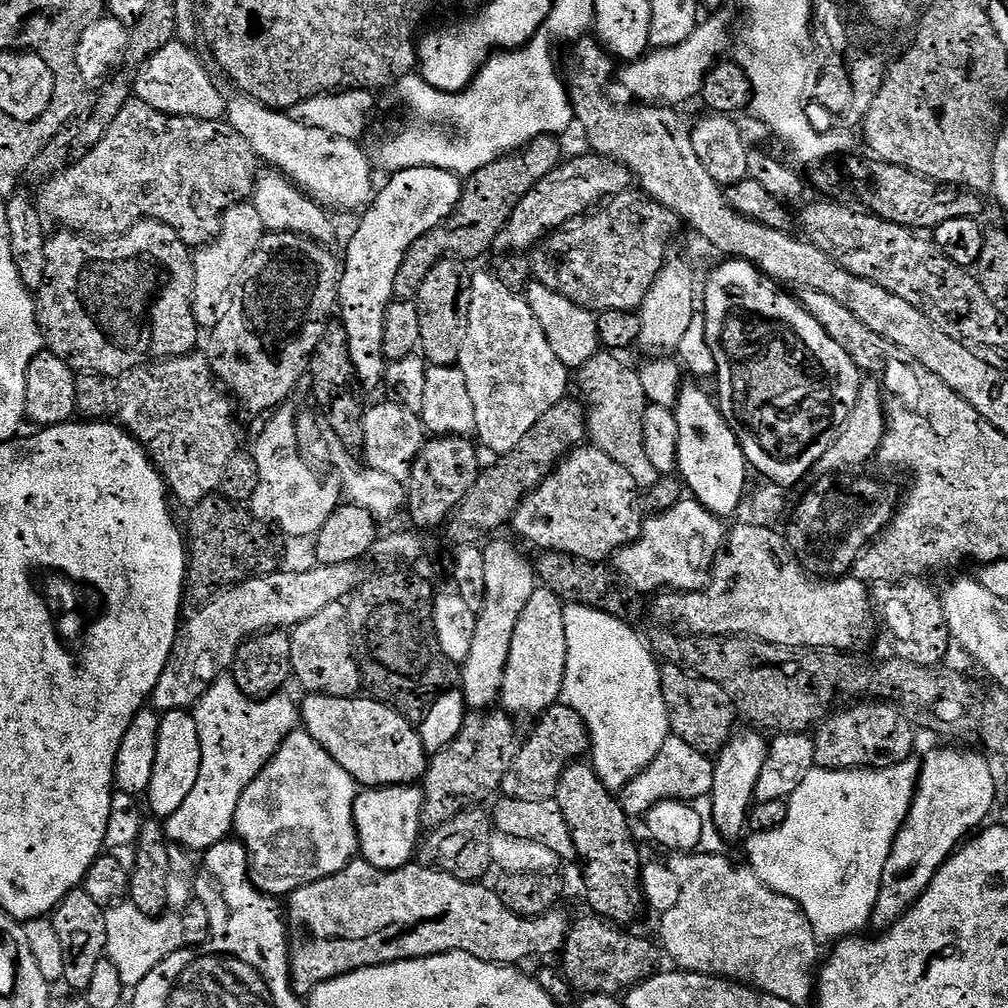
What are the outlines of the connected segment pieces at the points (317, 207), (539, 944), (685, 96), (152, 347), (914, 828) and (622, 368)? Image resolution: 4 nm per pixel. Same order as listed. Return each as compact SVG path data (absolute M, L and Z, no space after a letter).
M280 172L273 173L266 176L261 175L257 179L254 193L254 203L265 227L272 228L272 225L276 225L277 228L275 229L280 232L290 229L298 232L301 236L309 236L325 246L336 244L344 246L354 239L354 234L359 226L359 219L353 213L340 210L332 211L320 204L319 201L313 200L288 176Z
M356 858L348 864L340 873L332 877L322 878L308 886L303 894L297 895L296 908L304 912L304 920L308 923L308 936L300 940L300 949L295 949L294 964L300 967L300 976L304 980L309 980L309 985L315 986L324 984L327 980L333 980L339 976L345 976L351 972L357 972L359 968L373 968L379 964L393 964L399 960L417 960L423 956L441 956L447 952L469 952L472 956L478 956L483 960L488 960L492 964L507 964L509 966L519 965L519 960L528 960L531 956L548 956L551 952L559 953L566 944L566 933L569 931L570 924L567 924L562 917L557 914L545 914L539 918L529 918L520 916L514 909L509 908L503 895L499 891L491 892L488 888L483 888L480 884L471 884L471 879L461 878L459 875L441 870L439 867L423 868L419 862L408 864L404 868L395 868L388 872L375 863Z
M722 12L710 19L703 19L698 25L697 32L689 35L686 41L678 45L662 47L662 50L651 51L643 58L629 63L620 74L618 80L633 95L633 99L641 103L655 103L664 106L682 106L683 103L699 93L700 81L715 67L715 64L722 58L720 57L730 46L730 24L732 16L728 12Z
M145 219L137 221L137 224L128 233L116 237L95 238L83 233L75 233L71 230L60 230L60 233L53 239L51 237L46 244L46 259L50 283L45 285L42 292L44 296L42 300L40 298L41 311L43 315L44 312L46 314L46 322L44 318L44 334L49 351L60 359L65 360L73 369L78 368L82 370L81 372L111 376L113 378L119 378L127 372L132 372L135 368L143 367L149 361L150 356L148 356L148 353L153 355L151 357L157 359L172 359L175 356L191 355L197 349L195 346L198 342L200 327L196 323L192 310L195 294L193 253L183 240L185 240L183 235L176 228L159 220Z
M944 748L941 752L930 753L928 761L923 761L918 785L920 799L892 850L890 883L876 906L874 916L877 921L885 920L885 925L891 926L915 907L927 895L940 867L995 810L996 772L992 769L992 760L980 752L971 752L968 748Z
M601 351L591 358L579 372L578 384L581 399L586 410L587 435L591 445L602 450L636 480L636 487L647 492L652 489L662 475L654 468L645 450L646 423L644 414L648 399L642 386L640 373L624 364L619 355Z

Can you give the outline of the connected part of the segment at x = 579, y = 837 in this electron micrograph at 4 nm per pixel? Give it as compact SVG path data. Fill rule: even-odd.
M574 762L564 769L555 800L573 830L577 849L586 858L586 868L642 868L628 816L613 796L613 791L603 783L593 765Z

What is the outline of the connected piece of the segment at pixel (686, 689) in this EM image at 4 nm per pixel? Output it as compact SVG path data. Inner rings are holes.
M671 665L661 669L661 677L667 684L666 699L671 713L671 731L704 755L717 755L734 734L732 728L735 720L738 720L734 702L720 685L694 676L679 665Z

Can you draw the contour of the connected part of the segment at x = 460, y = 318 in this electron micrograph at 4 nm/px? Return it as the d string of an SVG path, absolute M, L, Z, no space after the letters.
M452 258L439 260L427 274L416 295L419 305L423 308L426 315L424 320L425 325L422 327L420 336L420 348L422 352L424 350L424 354L428 360L427 363L433 367L451 367L455 365L460 359L461 348L466 340L472 293L466 276L464 280L464 272L461 267L463 265Z

